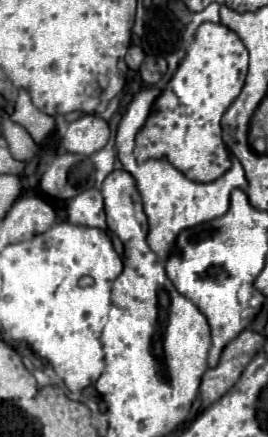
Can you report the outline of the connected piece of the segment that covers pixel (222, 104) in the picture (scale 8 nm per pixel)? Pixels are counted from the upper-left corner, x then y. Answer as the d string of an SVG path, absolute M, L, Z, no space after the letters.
M222 19L218 23L202 23L194 33L192 47L188 49L186 57L180 61L164 93L156 99L152 115L148 117L146 125L140 129L136 137L136 151L134 151L136 159L146 161L150 157L152 159L166 157L166 161L170 161L176 169L182 169L188 179L200 183L210 183L216 181L220 175L224 175L230 169L230 157L226 145L222 143L220 119L226 107L230 107L230 103L240 95L242 83L246 79L246 71L248 71L248 51L244 43L238 39L238 35L230 31L226 25L222 25Z

